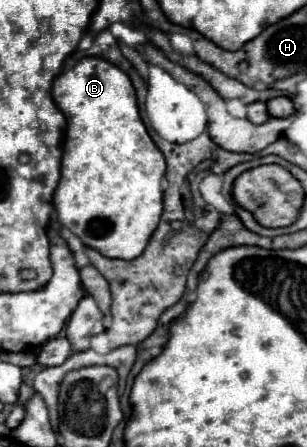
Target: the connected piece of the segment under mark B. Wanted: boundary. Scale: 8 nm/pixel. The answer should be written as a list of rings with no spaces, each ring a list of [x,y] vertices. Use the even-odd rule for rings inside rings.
[[[82,58],[70,72],[64,72],[54,80],[52,98],[68,122],[62,154],[62,178],[52,198],[60,224],[76,234],[84,246],[94,248],[106,258],[138,258],[160,222],[166,162],[140,118],[130,78],[104,58]]]

